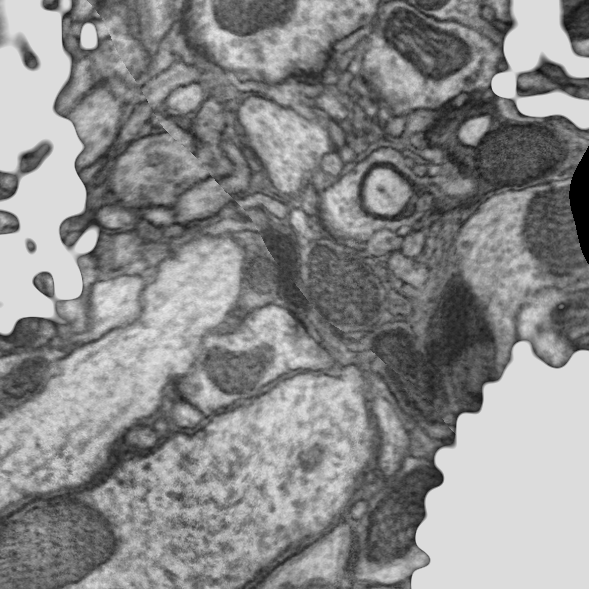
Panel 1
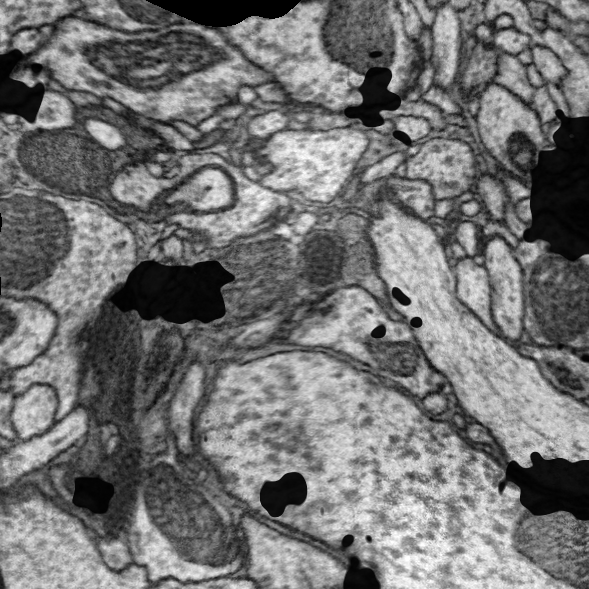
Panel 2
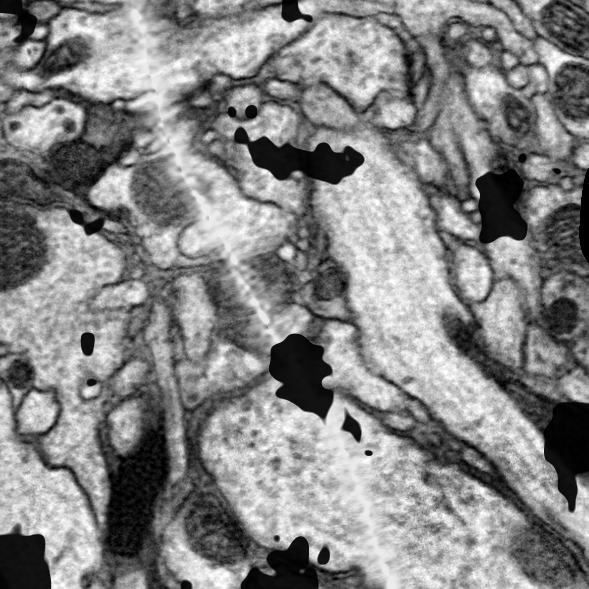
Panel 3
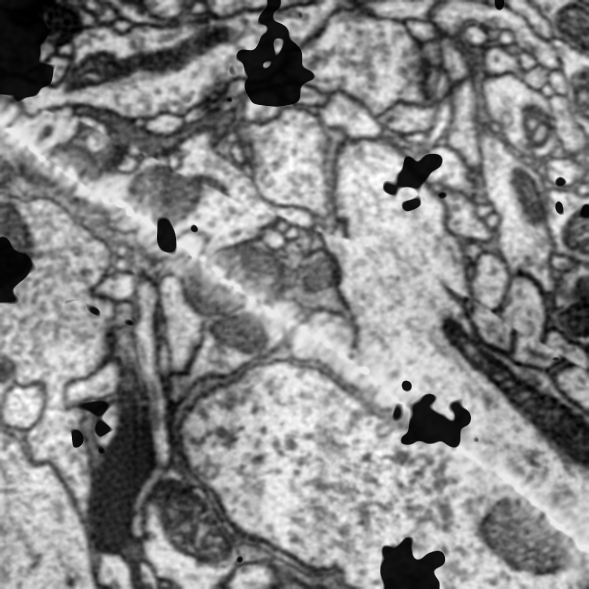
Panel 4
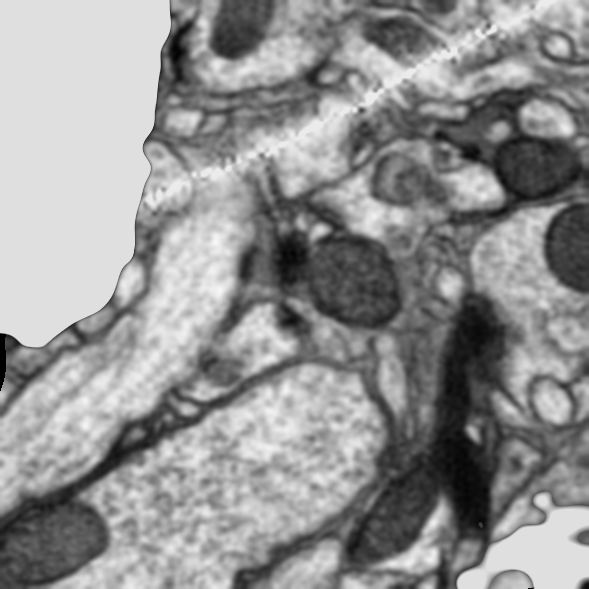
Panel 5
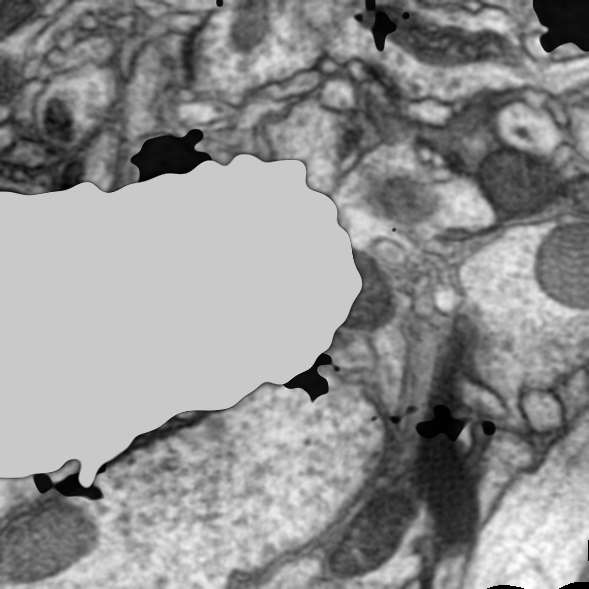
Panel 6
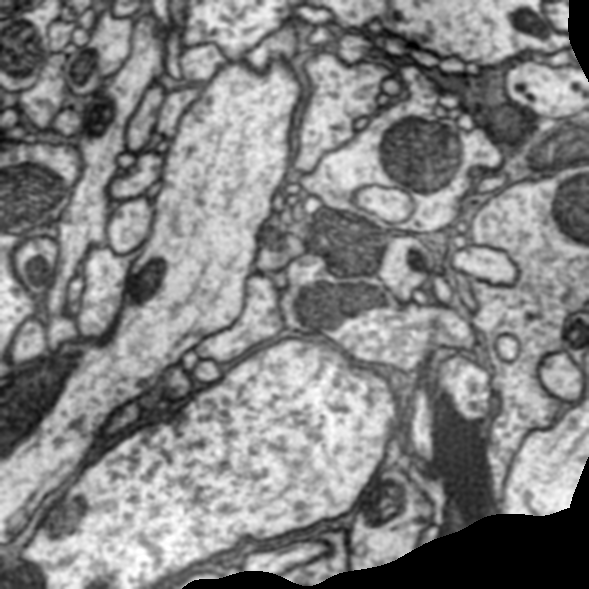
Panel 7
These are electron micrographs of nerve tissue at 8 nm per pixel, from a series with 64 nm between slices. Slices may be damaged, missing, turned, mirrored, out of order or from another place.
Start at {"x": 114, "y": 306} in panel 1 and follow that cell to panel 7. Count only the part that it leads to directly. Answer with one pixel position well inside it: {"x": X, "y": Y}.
{"x": 132, "y": 223}

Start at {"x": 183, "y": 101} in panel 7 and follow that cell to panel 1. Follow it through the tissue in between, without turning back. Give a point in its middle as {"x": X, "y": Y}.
{"x": 153, "y": 171}

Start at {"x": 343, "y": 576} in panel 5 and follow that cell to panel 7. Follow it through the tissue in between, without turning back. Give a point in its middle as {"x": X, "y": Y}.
{"x": 259, "y": 566}

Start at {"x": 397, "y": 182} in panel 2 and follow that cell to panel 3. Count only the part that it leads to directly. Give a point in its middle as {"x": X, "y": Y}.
{"x": 449, "y": 218}

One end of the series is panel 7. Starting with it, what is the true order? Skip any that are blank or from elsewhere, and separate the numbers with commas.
7, 3, 4, 6, 5, 2, 1

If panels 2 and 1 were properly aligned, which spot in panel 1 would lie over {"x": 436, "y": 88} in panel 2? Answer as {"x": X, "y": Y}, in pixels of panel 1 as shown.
{"x": 164, "y": 53}

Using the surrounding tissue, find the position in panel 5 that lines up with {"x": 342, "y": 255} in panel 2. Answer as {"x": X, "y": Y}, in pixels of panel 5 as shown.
{"x": 271, "y": 260}

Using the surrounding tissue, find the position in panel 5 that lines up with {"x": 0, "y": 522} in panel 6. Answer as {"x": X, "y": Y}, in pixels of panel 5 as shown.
{"x": 10, "y": 523}

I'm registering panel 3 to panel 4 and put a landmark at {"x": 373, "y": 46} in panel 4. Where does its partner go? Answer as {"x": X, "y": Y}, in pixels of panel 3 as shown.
{"x": 356, "y": 43}

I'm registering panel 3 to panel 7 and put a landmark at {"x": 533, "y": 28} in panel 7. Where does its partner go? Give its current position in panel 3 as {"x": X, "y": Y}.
{"x": 55, "y": 67}

